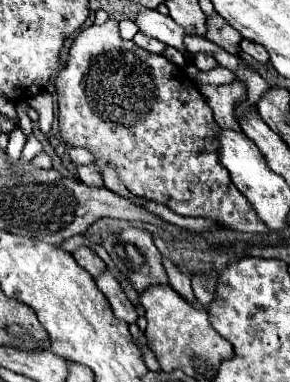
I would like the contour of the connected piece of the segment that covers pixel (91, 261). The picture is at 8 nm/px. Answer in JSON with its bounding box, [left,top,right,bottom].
[72,246,106,276]

